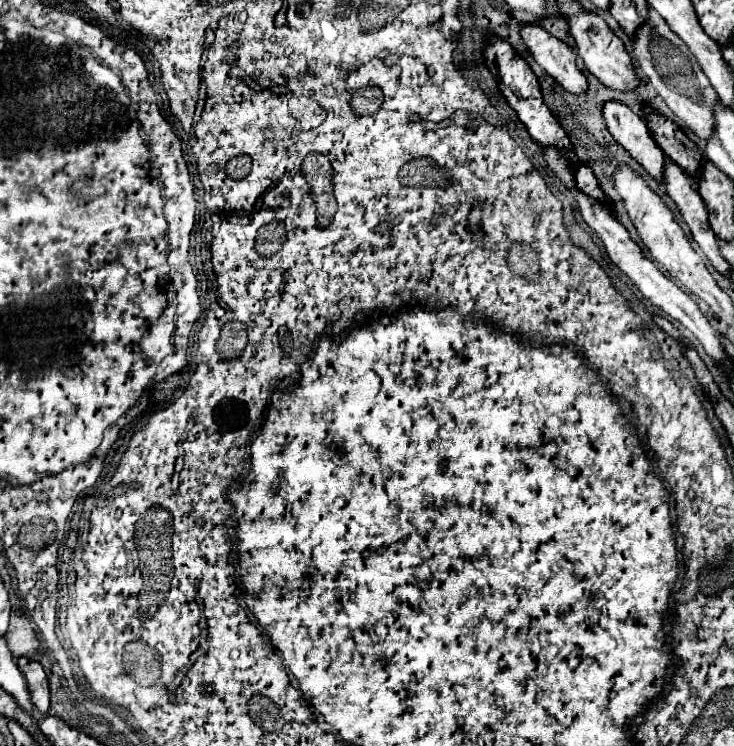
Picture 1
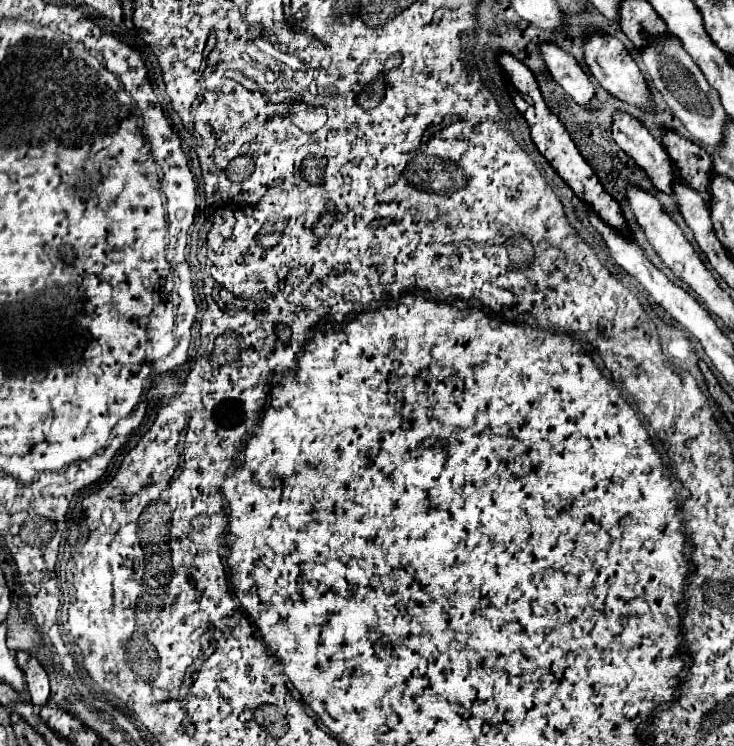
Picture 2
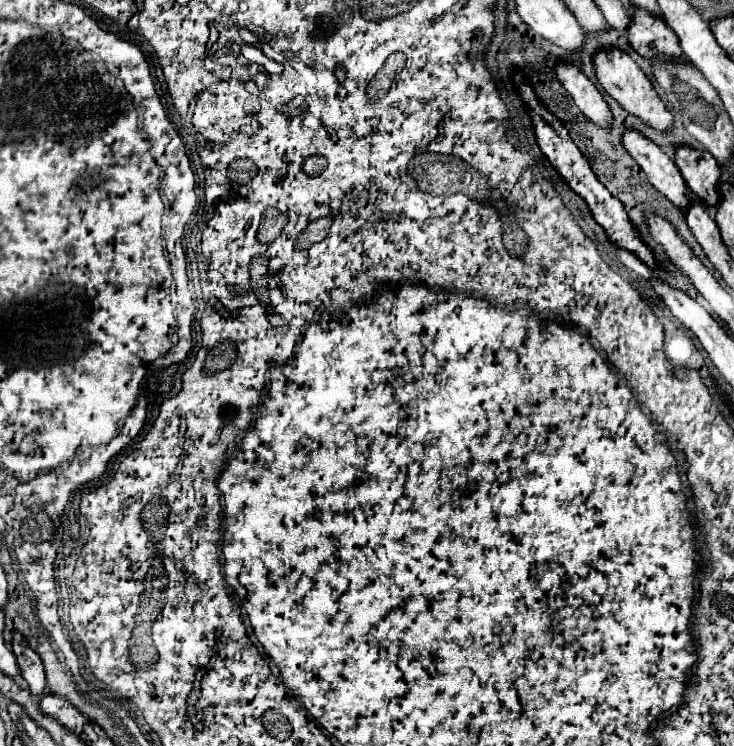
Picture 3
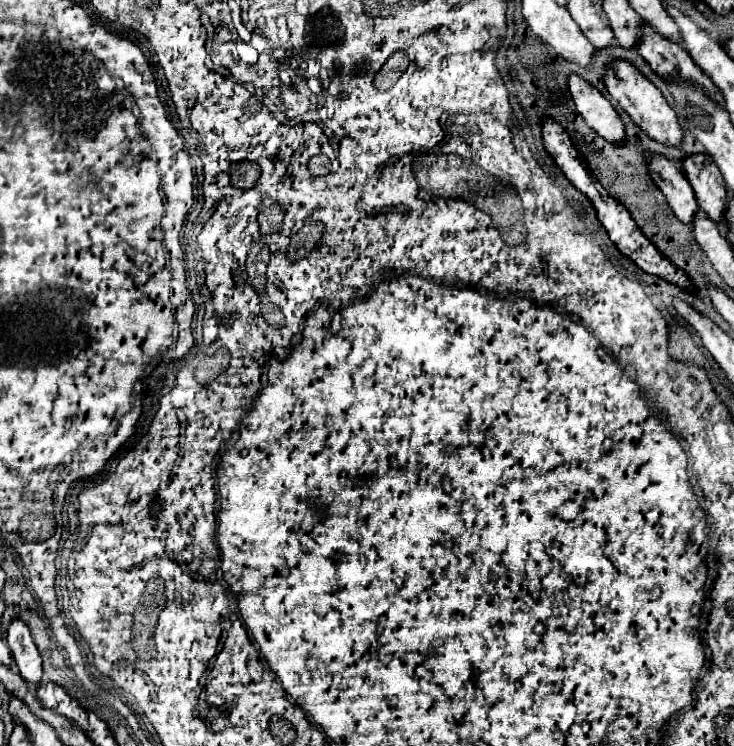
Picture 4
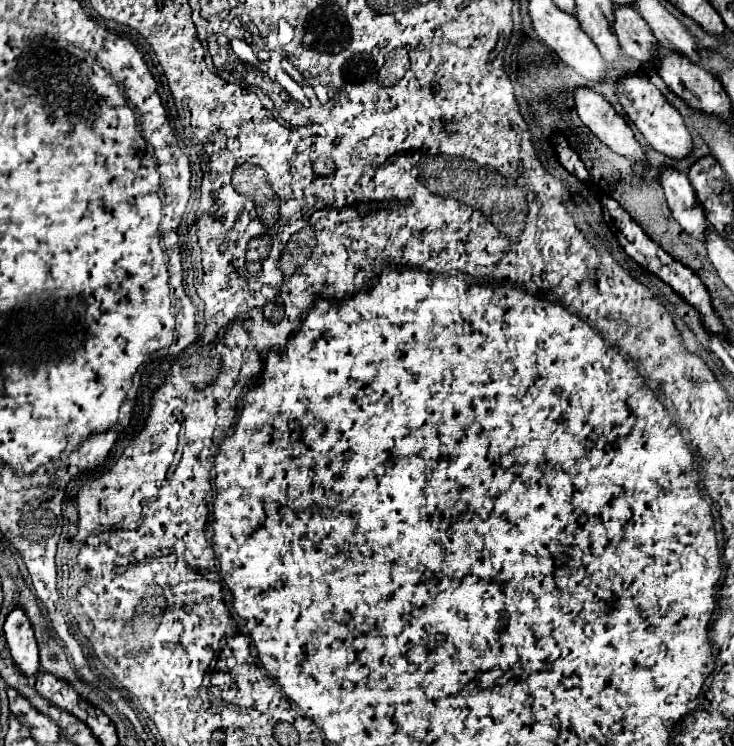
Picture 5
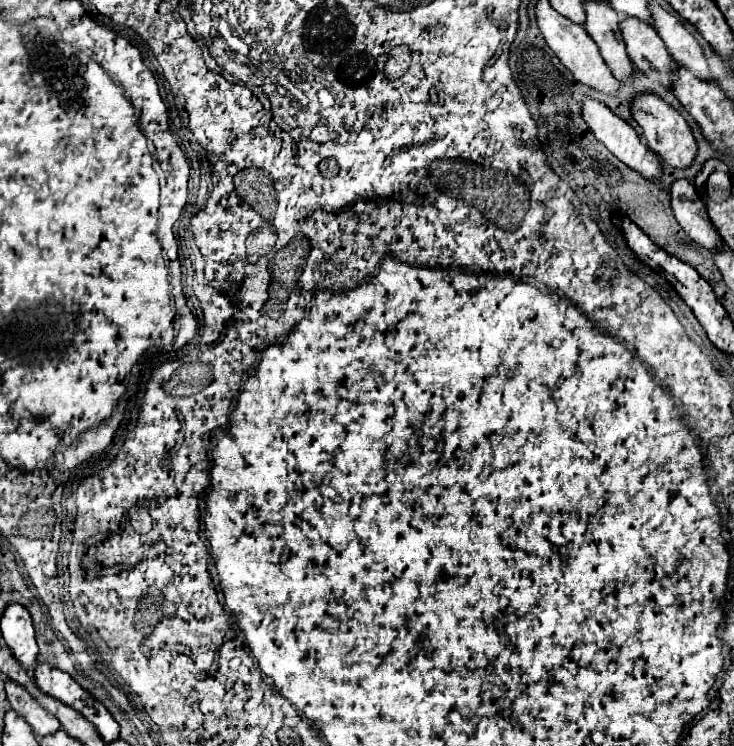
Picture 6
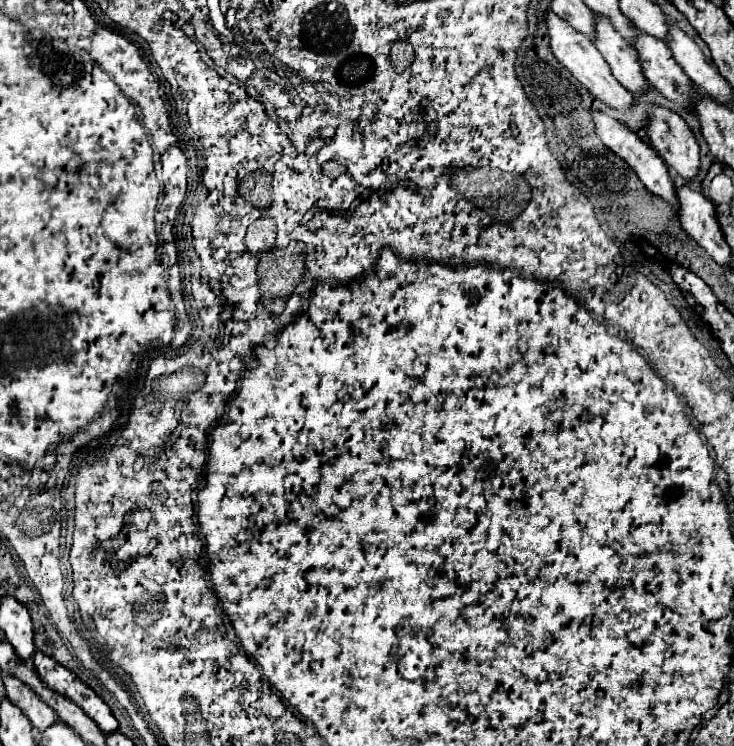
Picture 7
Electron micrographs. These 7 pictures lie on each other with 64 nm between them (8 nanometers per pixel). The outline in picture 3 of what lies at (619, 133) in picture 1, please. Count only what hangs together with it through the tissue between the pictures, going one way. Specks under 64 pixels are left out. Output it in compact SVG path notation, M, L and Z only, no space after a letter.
M626 126L622 134L624 150L638 162L638 166L646 172L650 184L660 190L672 204L680 210L686 210L690 204L690 190L676 168L674 160L662 152L658 144L646 138L640 130Z

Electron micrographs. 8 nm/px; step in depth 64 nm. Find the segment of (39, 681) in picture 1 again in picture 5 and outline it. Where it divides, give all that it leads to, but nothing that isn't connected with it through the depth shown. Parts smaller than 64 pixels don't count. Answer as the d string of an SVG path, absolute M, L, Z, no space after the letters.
M14 610L8 614L4 622L4 638L20 672L28 678L36 678L40 674L38 646L32 626L22 610Z

